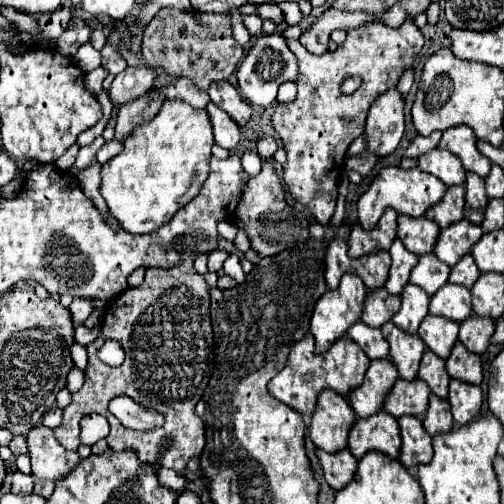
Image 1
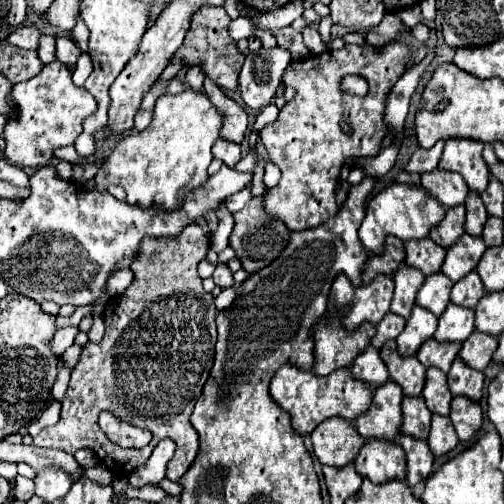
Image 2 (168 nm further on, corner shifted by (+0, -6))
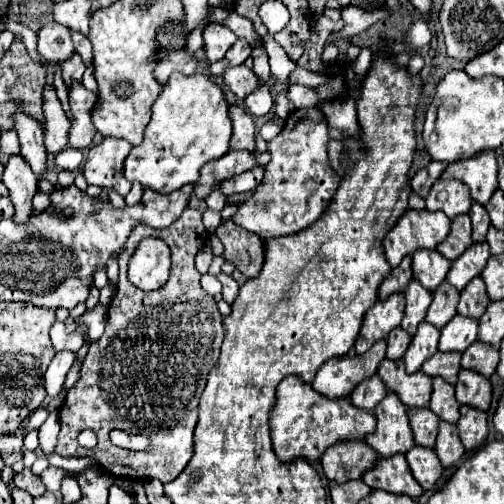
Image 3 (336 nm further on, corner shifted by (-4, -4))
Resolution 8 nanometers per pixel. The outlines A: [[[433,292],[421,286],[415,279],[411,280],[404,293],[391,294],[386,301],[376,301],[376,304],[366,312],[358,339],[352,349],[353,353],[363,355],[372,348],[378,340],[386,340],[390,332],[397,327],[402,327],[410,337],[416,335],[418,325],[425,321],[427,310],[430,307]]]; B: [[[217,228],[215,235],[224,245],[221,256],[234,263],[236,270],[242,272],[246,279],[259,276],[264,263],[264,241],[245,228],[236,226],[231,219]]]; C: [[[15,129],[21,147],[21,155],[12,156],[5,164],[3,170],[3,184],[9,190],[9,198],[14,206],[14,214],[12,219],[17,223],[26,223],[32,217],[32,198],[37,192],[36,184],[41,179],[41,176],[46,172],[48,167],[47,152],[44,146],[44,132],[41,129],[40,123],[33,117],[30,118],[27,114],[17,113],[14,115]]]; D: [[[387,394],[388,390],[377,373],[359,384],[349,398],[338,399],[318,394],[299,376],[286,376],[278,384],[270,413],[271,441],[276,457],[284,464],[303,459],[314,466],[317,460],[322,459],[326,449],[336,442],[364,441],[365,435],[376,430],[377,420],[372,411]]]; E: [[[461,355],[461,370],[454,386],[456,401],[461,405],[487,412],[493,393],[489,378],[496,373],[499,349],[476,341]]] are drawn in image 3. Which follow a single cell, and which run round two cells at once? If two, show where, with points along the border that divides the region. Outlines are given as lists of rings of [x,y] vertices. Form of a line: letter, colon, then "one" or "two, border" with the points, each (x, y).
A: two, border (403, 293), (404, 308), (401, 326)
B: one
C: two, border (21, 155), (29, 168), (37, 180)
D: two, border (349, 398), (359, 408), (371, 412)
E: two, border (461, 369), (474, 369), (488, 379)

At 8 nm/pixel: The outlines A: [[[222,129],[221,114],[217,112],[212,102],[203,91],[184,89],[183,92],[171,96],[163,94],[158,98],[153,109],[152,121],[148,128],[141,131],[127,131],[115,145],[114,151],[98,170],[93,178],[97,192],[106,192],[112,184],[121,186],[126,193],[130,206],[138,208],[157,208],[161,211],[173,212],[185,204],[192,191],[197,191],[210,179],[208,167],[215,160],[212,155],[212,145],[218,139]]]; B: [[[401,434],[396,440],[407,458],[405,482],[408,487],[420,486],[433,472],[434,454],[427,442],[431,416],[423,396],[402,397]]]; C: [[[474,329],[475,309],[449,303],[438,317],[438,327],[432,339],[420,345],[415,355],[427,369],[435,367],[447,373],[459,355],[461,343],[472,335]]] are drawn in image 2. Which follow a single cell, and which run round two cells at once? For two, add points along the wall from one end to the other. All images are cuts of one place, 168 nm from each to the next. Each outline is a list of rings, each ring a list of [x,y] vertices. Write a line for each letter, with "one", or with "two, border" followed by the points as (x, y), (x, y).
A: one
B: two, border (401, 433), (403, 432), (426, 440)
C: two, border (433, 336), (441, 342), (460, 343)

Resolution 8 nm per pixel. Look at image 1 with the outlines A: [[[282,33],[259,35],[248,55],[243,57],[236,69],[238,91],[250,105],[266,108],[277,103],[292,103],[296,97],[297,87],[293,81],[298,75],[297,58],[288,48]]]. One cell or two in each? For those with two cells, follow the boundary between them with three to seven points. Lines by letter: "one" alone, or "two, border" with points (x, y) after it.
A: two, border (292, 81), (286, 80), (277, 88), (277, 102)

